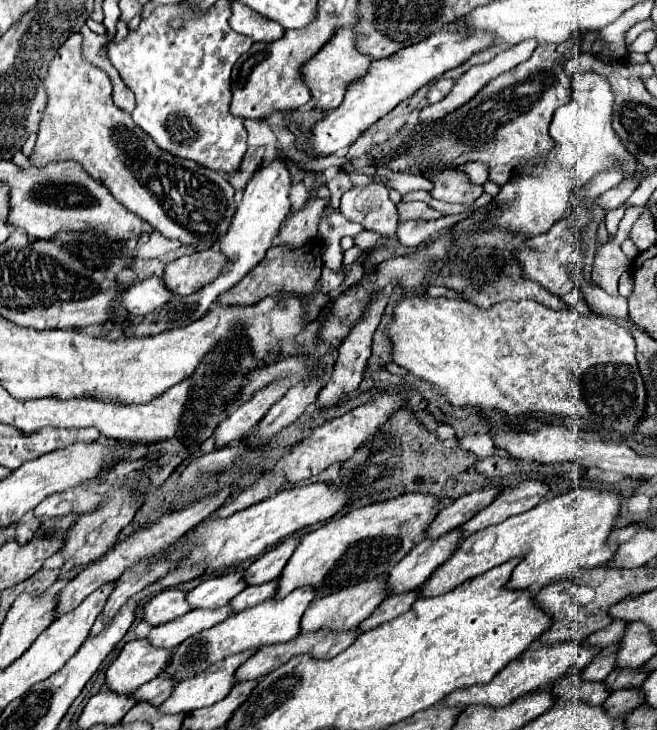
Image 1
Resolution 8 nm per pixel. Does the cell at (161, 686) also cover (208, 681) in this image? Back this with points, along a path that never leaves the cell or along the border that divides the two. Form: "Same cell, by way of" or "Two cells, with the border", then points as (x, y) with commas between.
Two cells, with the border (159, 706), (168, 697), (172, 696), (179, 680)

